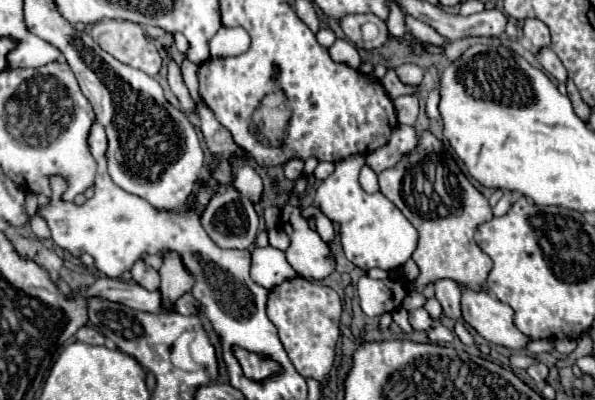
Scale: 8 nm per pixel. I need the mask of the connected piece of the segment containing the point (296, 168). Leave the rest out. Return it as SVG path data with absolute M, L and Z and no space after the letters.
M292 159L284 165L284 171L286 171L286 178L289 180L297 180L303 175L304 161L298 161L298 159Z

